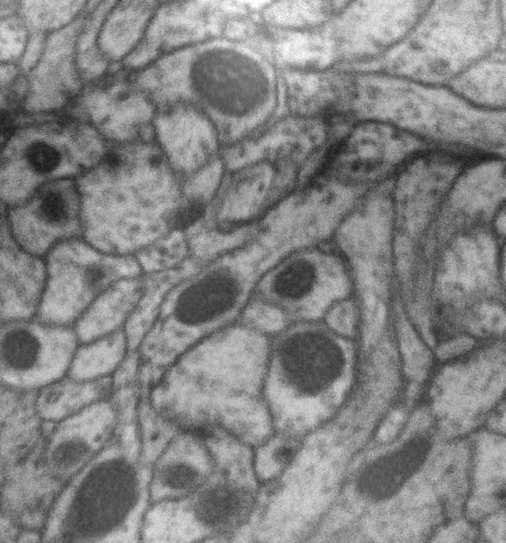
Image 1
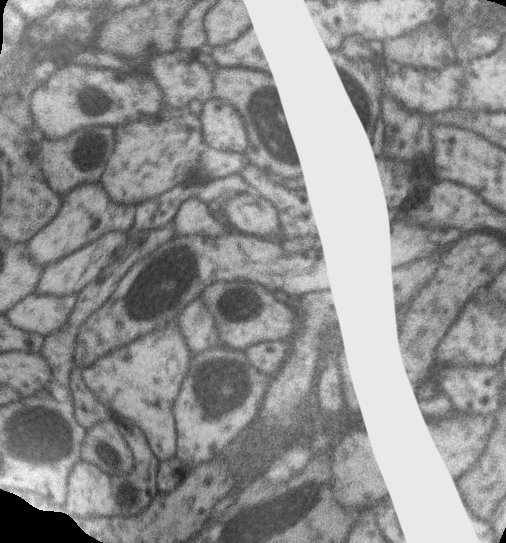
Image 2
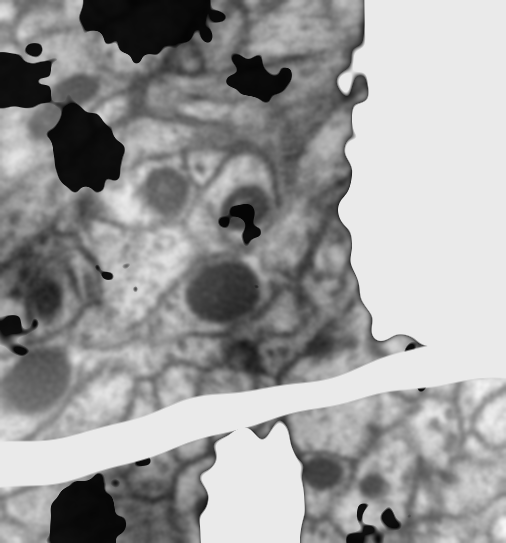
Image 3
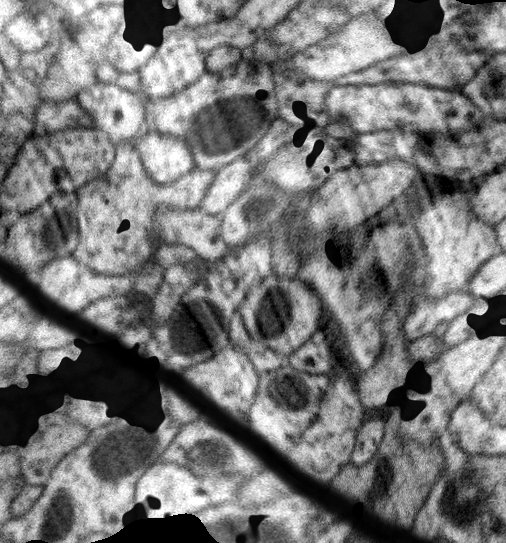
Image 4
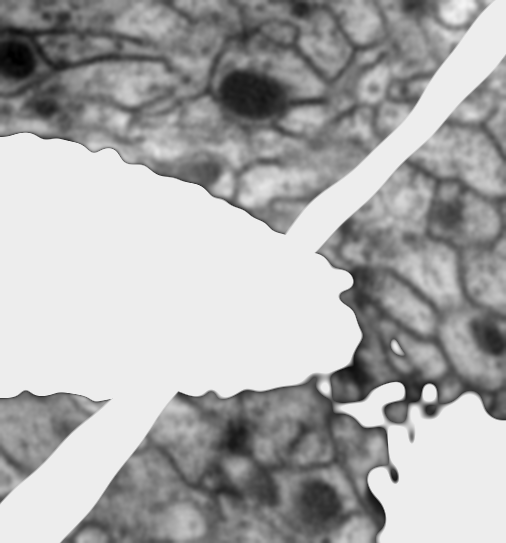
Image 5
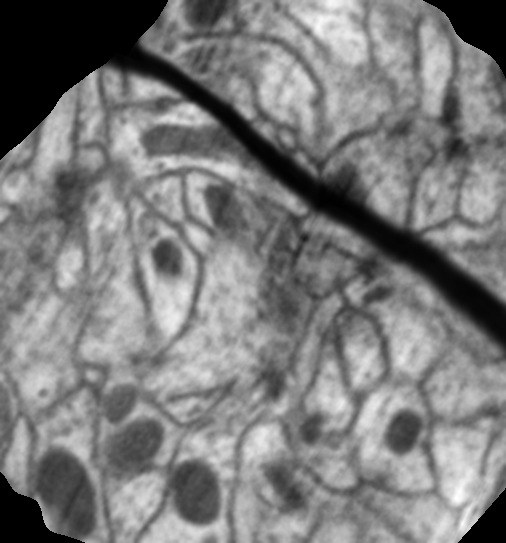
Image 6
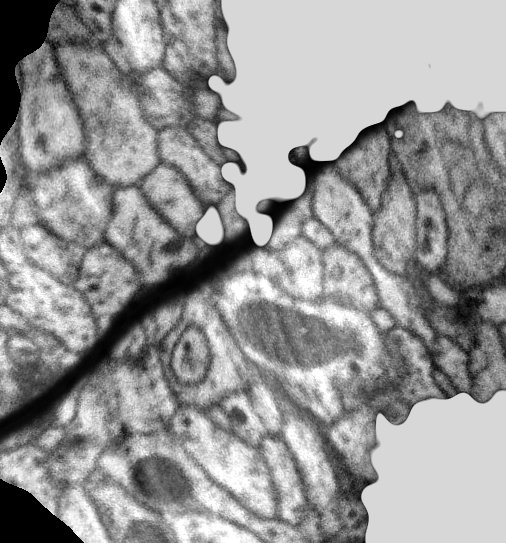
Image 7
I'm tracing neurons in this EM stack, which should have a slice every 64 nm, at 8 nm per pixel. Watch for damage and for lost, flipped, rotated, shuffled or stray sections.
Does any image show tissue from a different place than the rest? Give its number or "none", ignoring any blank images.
none

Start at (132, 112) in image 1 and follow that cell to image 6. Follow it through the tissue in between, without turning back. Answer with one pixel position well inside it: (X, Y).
(485, 270)

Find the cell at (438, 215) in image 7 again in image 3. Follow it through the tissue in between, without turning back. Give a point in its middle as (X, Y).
(109, 110)

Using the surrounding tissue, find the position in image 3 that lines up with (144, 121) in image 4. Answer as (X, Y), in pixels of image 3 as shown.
(433, 392)

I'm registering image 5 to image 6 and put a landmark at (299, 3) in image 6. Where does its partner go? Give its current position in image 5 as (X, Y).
(97, 23)

